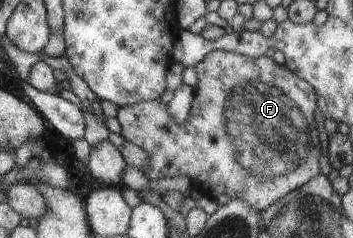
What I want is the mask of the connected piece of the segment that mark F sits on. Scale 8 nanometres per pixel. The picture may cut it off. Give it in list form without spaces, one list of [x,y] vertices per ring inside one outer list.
[[[212,50],[203,57],[203,59],[195,64],[198,85],[195,88],[195,95],[191,102],[188,118],[184,124],[178,124],[176,120],[170,118],[168,114],[168,105],[166,100],[148,100],[142,101],[133,105],[119,107],[117,110],[117,119],[120,121],[122,136],[128,141],[132,142],[146,150],[150,154],[150,162],[146,166],[142,166],[140,171],[149,178],[150,181],[159,181],[165,178],[175,178],[178,176],[188,176],[195,186],[195,189],[202,194],[208,196],[218,202],[219,205],[224,205],[231,200],[240,198],[244,200],[250,208],[254,210],[267,209],[272,203],[279,201],[280,198],[291,193],[292,190],[299,189],[300,186],[306,185],[316,175],[320,174],[320,132],[314,126],[316,120],[316,106],[318,106],[318,97],[316,90],[308,84],[303,78],[297,74],[292,74],[291,70],[284,65],[277,64],[272,57],[265,56],[263,53],[258,58],[250,58],[249,56],[242,56],[241,54],[234,54],[233,52],[222,52],[222,50]]]

